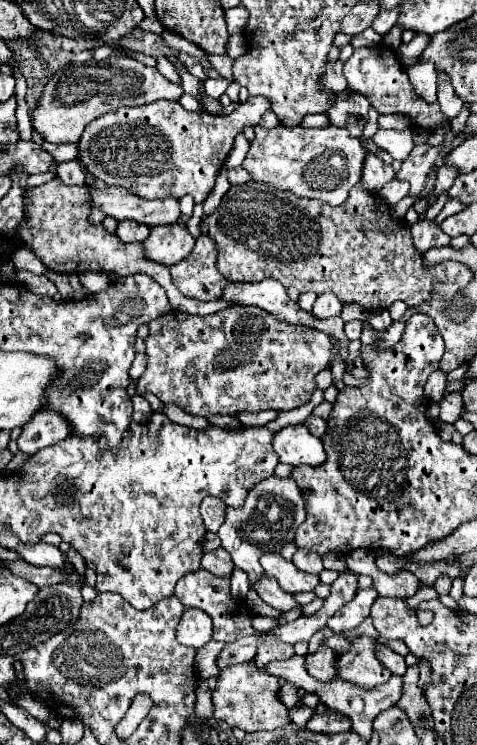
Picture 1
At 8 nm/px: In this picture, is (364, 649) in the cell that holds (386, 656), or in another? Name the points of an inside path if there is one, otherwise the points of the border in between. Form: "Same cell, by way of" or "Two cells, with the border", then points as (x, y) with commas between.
Two cells, with the border (378, 640), (375, 642), (376, 657), (386, 669), (392, 672), (392, 676)

